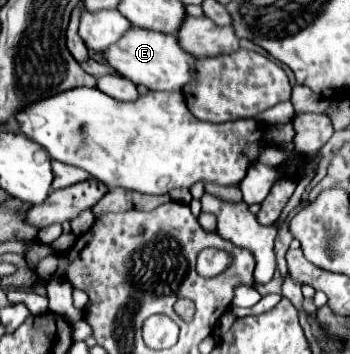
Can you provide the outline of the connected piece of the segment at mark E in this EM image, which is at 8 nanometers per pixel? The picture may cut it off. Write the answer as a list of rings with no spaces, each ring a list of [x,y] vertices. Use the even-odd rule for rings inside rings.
[[[130,26],[116,44],[112,44],[102,52],[102,56],[118,74],[132,80],[134,84],[142,84],[148,86],[150,90],[166,90],[166,92],[182,90],[184,84],[192,80],[194,62],[196,62],[194,56],[180,50],[174,34],[152,32],[136,26]]]

